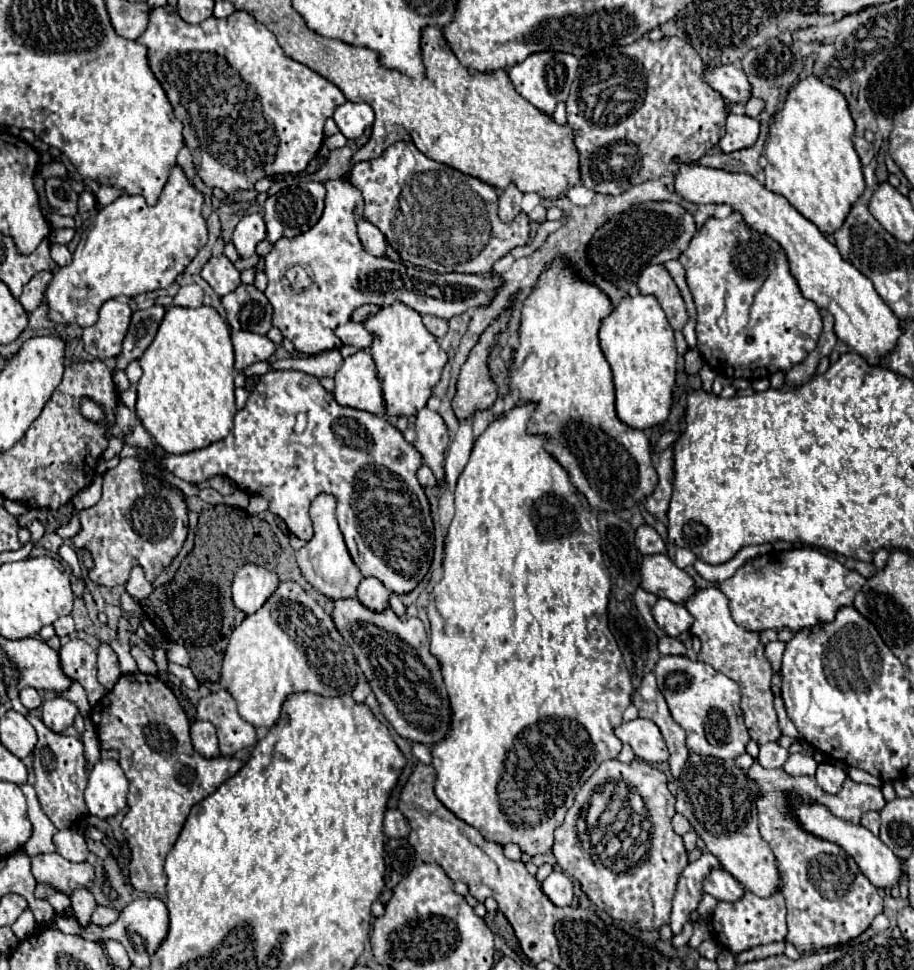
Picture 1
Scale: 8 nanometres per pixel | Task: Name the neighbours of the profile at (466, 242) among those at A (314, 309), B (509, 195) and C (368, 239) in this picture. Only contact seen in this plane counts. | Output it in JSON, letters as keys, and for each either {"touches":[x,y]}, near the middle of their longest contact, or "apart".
{"A":{"touches":[444,273]},"B":{"touches":[498,215]},"C":{"touches":[378,230]}}

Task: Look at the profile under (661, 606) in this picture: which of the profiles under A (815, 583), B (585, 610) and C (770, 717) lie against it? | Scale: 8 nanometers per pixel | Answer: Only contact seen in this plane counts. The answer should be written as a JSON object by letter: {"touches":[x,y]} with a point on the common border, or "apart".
{"A":"apart","B":"apart","C":{"touches":[690,614]}}

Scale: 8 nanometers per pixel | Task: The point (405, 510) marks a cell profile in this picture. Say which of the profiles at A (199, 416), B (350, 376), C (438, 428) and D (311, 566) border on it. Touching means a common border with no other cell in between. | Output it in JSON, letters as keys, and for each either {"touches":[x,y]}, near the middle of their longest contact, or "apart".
{"A":{"touches":[210,443]},"B":{"touches":[354,407]},"C":{"touches":[419,452]},"D":{"touches":[338,526]}}

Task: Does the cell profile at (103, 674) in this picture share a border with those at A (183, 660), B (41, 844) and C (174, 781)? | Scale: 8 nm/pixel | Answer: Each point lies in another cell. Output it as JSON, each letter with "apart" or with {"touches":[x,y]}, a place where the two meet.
{"A":"apart","B":"apart","C":{"touches":[115,682]}}

